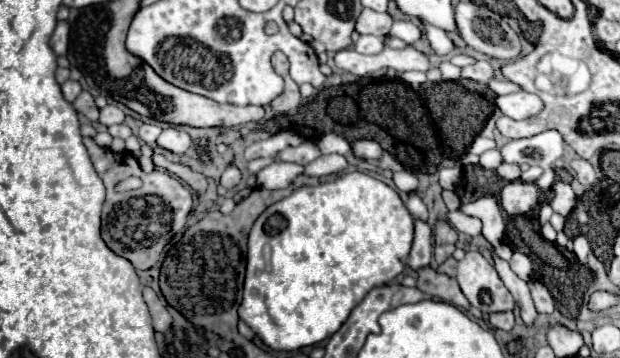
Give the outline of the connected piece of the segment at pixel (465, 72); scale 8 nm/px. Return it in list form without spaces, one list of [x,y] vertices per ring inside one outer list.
[[[476,61],[476,63],[462,69],[462,77],[478,81],[478,83],[488,83],[488,79],[492,75],[494,75],[494,71],[492,71],[492,65],[488,61]]]

